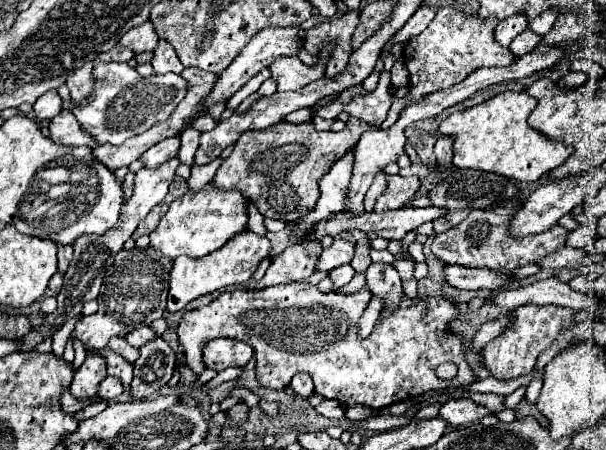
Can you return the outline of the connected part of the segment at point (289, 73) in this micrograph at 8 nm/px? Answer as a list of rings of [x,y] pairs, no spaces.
[[[328,47],[326,53],[322,53],[322,61],[316,67],[306,67],[298,57],[274,59],[274,63],[270,63],[268,69],[272,73],[272,79],[278,85],[278,91],[298,91],[308,83],[320,79],[324,75],[324,63],[330,51],[332,47]]]

